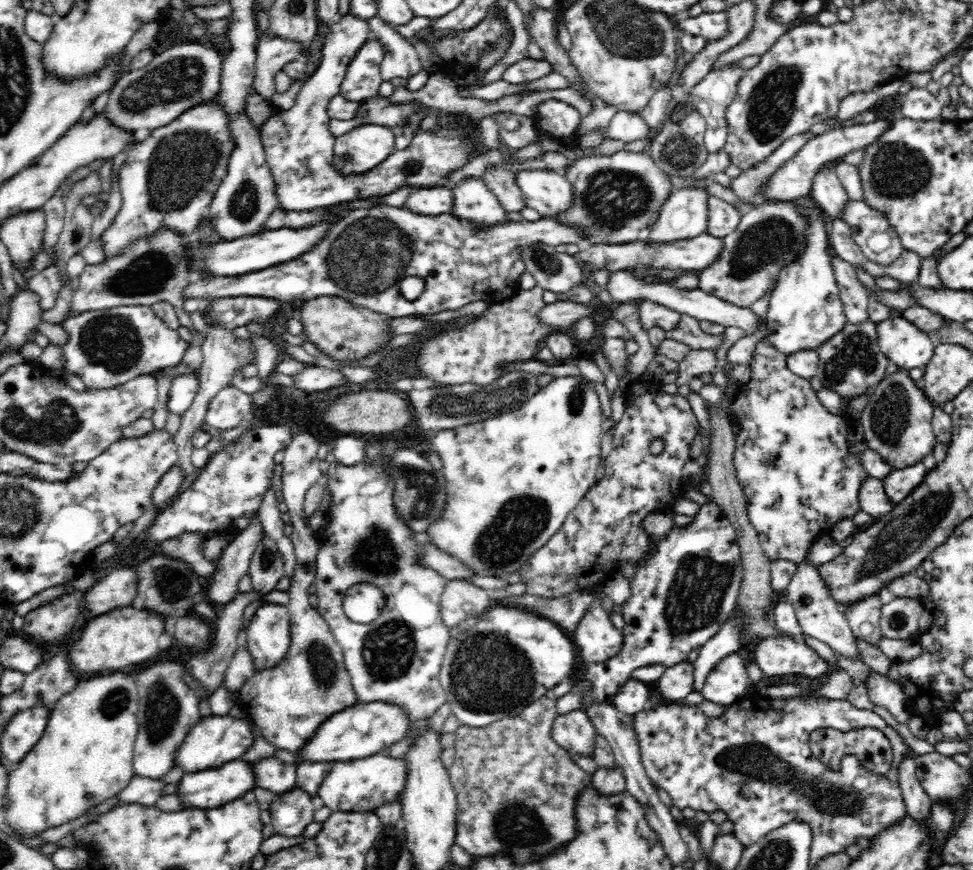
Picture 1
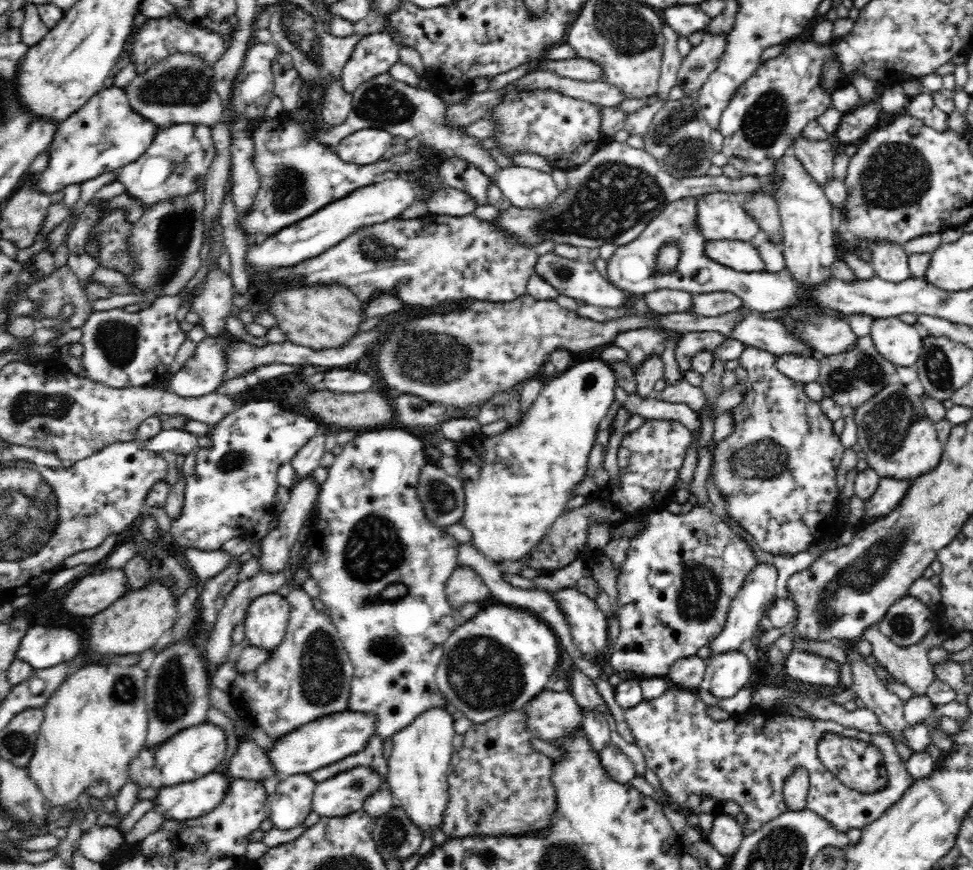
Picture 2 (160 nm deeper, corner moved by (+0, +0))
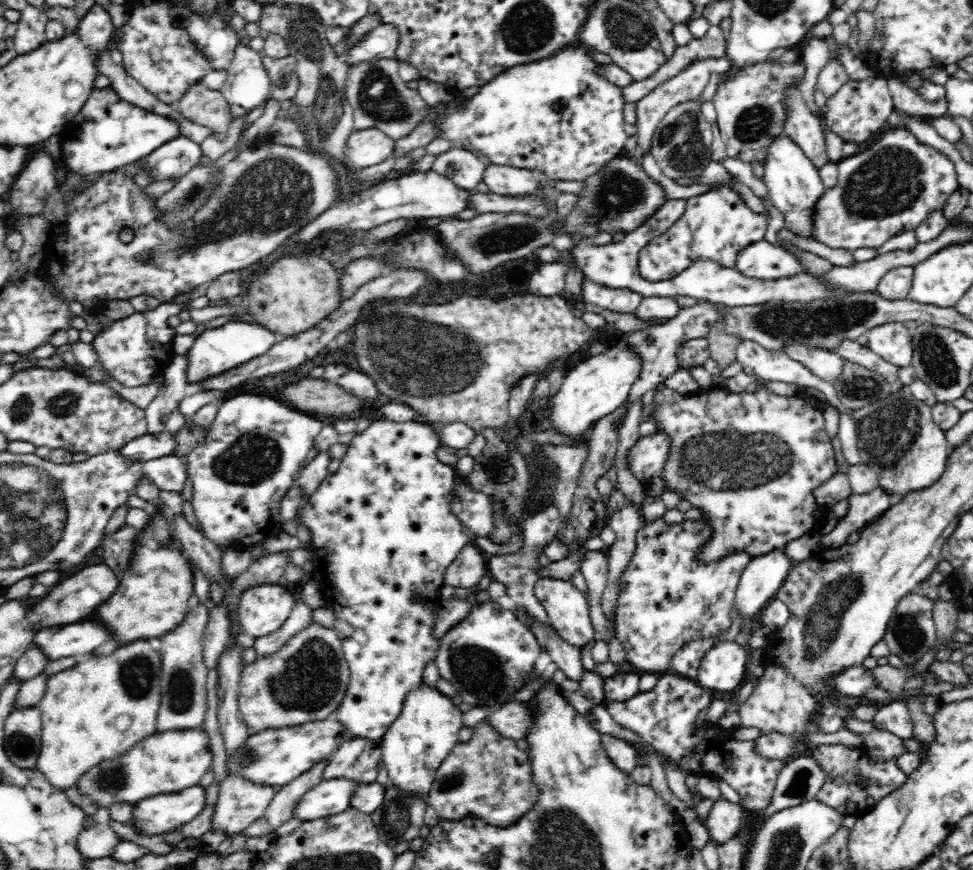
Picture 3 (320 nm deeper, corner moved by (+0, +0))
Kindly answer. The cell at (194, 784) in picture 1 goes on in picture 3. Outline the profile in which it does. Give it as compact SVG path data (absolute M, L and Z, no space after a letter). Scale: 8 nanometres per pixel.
M192 786L182 792L144 798L133 805L130 824L139 834L160 836L192 822L206 804L205 790Z

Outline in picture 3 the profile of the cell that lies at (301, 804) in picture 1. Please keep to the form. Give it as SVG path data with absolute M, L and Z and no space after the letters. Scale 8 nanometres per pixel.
M329 758L316 762L310 770L294 778L294 781L286 784L280 792L274 795L274 798L265 810L264 816L274 828L277 829L280 824L284 824L286 820L292 818L294 804L304 796L304 792L308 792L308 790L311 790L314 786L325 780L323 772L328 763Z

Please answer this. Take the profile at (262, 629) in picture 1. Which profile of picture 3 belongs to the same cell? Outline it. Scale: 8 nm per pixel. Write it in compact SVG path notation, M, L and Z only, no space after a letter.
M278 584L250 586L240 592L239 621L245 634L261 638L276 632L294 608L294 596Z

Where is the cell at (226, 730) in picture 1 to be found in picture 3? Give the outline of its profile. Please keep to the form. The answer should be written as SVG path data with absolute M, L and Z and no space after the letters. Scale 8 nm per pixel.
M201 727L184 730L167 730L156 732L142 738L133 745L128 752L118 754L112 760L102 760L100 764L86 770L76 784L76 789L84 801L84 807L90 812L100 809L110 809L116 803L136 804L144 798L155 797L161 794L178 793L182 790L199 786L200 779L212 764L212 753L208 745L208 733Z

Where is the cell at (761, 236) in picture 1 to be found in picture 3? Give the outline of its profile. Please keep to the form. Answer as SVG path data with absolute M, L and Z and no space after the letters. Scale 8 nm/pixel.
M714 303L700 304L700 306L692 306L692 308L681 308L678 314L671 319L667 319L663 325L646 328L645 330L637 331L632 334L624 334L620 338L620 343L633 348L641 354L643 358L643 367L640 376L633 382L629 395L625 400L626 410L616 418L614 429L619 432L621 424L627 417L627 410L636 402L640 401L642 395L648 390L653 390L658 382L664 382L668 377L671 377L676 371L684 370L677 359L677 352L685 342L697 338L706 338L711 331L714 322L718 320L718 311L723 306L718 306Z

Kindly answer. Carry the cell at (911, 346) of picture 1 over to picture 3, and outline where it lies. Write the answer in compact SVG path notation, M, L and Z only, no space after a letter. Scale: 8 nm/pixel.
M901 322L881 324L868 332L868 348L886 362L904 367L913 359L914 347L909 329Z

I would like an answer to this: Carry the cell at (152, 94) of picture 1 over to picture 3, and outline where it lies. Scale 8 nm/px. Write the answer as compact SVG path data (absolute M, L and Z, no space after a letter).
M200 81L190 86L177 106L184 118L211 128L219 140L227 136L227 126L232 120L231 108L219 91L209 90Z

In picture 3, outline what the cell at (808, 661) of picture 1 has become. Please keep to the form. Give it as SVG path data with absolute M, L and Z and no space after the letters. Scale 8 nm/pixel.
M856 665L842 671L834 680L833 685L842 694L850 696L865 696L873 688L879 686L878 680L874 677L872 669L864 665Z

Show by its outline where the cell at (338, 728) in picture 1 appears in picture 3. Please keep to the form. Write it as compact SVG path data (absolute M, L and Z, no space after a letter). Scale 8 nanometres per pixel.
M326 719L281 729L262 730L261 733L249 735L246 744L242 744L232 756L227 756L227 774L246 779L257 786L285 787L294 778L310 770L316 762L330 758L338 746L350 739L348 735L344 735L344 727L338 721L330 722Z

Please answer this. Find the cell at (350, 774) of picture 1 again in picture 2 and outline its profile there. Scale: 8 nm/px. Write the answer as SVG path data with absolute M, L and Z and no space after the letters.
M357 766L316 784L311 810L320 817L339 817L362 809L366 798L385 782L370 767Z

